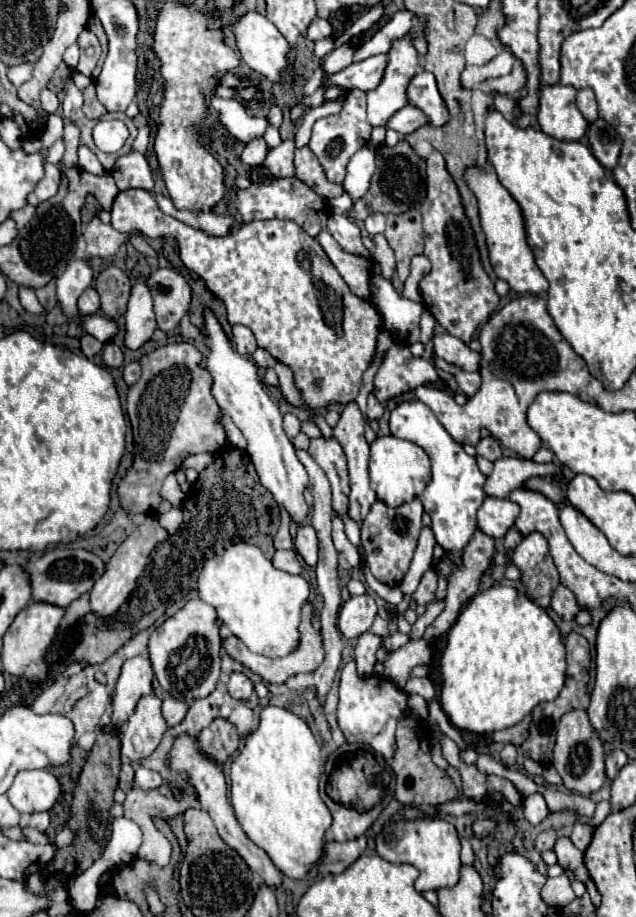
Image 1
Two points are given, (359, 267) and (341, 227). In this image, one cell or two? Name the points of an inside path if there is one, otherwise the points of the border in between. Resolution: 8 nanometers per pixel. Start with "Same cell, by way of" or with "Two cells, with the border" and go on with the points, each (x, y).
Two cells, with the border (327, 229), (346, 252), (351, 252), (356, 254), (356, 256), (371, 257)

